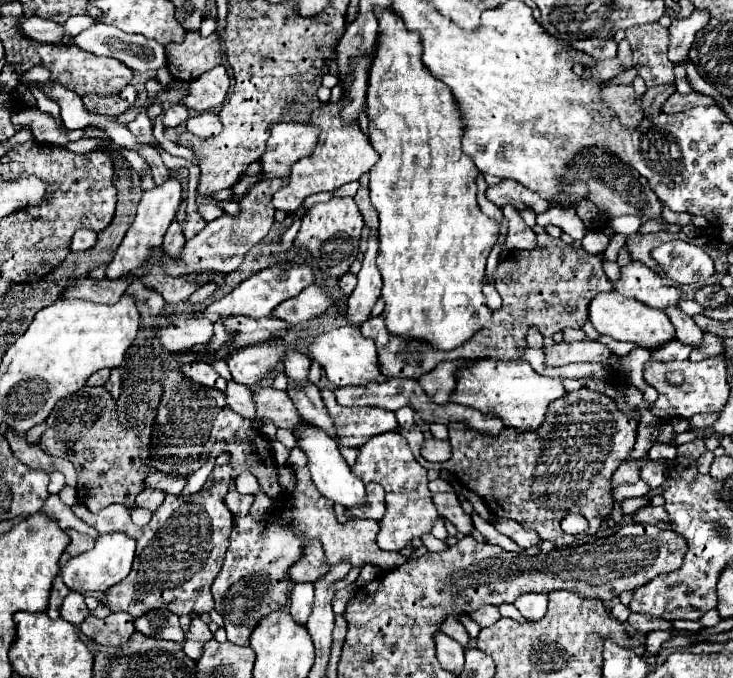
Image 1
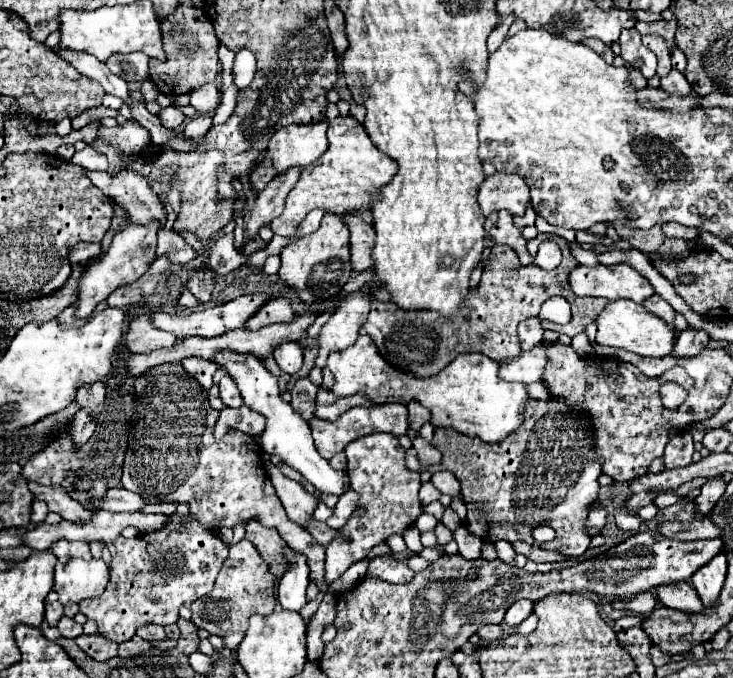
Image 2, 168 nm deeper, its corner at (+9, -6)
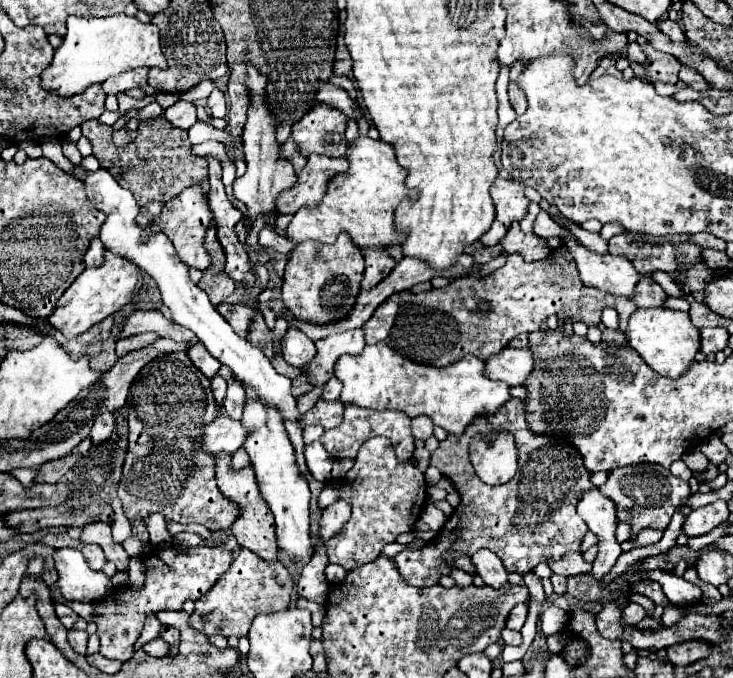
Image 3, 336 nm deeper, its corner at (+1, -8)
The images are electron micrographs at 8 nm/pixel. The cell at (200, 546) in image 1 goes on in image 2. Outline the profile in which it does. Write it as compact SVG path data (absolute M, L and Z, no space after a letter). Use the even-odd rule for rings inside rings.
M176 513L168 515L168 523L162 529L146 535L136 535L134 539L118 537L112 543L112 547L114 547L114 555L110 561L110 583L98 599L82 601L80 611L88 619L98 623L100 635L116 643L130 639L136 633L136 629L148 623L156 623L156 625L176 623L176 619L180 617L178 615L180 607L190 607L196 599L212 591L216 575L228 557L228 545L210 527L204 527L194 515L188 515L186 519L178 519Z

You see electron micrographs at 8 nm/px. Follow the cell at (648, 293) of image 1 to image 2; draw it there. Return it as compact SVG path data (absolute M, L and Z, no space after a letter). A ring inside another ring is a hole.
M578 265L570 273L570 287L580 297L604 297L604 299L632 299L636 303L654 295L650 281L628 265L600 265L596 269Z

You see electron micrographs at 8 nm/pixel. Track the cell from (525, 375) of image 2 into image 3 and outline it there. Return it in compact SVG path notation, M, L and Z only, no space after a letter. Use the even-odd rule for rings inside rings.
M506 347L496 355L490 355L484 361L486 367L486 377L498 379L508 383L510 387L522 385L526 377L530 375L532 367L532 353L528 349L512 349Z

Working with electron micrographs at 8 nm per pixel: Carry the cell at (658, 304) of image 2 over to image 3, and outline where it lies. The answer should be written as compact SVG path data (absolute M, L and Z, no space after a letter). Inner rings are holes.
M642 277L636 285L636 291L634 291L634 297L632 301L638 305L638 307L658 307L664 303L668 295L664 293L664 289L652 279L652 277Z

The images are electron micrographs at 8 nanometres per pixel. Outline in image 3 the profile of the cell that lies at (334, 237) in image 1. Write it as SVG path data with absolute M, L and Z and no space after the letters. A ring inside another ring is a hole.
M340 233L336 243L324 245L322 251L316 251L314 243L310 243L310 245L308 243L300 243L294 249L294 253L290 255L286 271L284 271L282 301L296 315L298 321L308 321L308 323L318 323L318 325L336 323L336 321L346 319L350 315L352 307L356 305L356 297L360 293L362 275L364 275L364 257L362 257L362 251L356 245L352 245L352 241L350 241L350 237L346 237L346 233Z

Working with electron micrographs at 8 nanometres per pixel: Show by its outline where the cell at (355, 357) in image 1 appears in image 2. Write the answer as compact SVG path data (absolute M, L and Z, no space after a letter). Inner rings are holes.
M360 335L356 343L344 351L332 351L328 355L326 367L334 375L332 393L338 397L348 397L354 393L366 393L376 403L402 403L418 399L432 413L430 423L434 427L452 427L464 435L480 437L486 443L500 443L510 433L514 433L524 423L524 407L530 401L524 383L508 383L498 377L500 363L486 359L486 355L466 353L458 355L448 367L432 377L414 379L412 375L402 375L394 371L376 351L370 337Z

